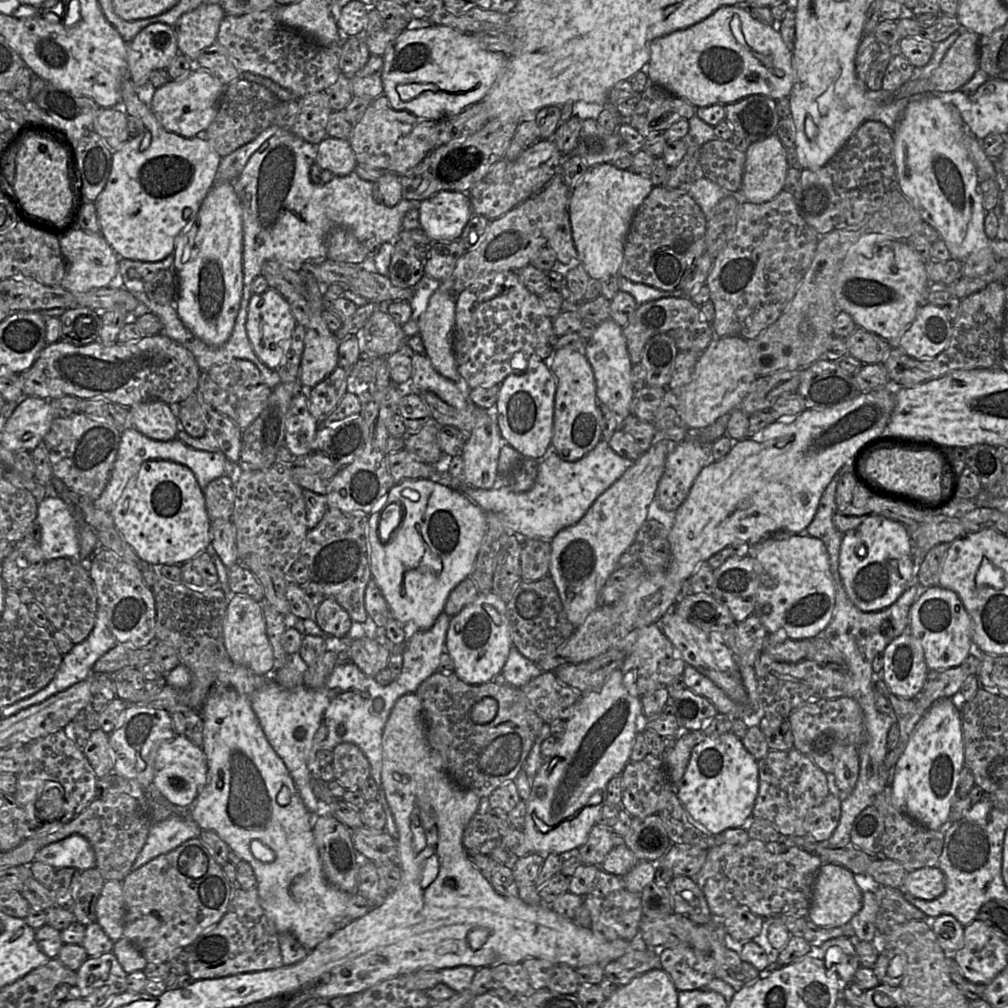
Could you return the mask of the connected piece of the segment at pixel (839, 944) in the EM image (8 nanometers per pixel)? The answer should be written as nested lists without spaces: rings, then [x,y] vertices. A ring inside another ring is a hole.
[[[848,937],[830,939],[820,947],[824,951],[827,968],[835,969],[843,983],[851,983],[860,967],[855,946]]]

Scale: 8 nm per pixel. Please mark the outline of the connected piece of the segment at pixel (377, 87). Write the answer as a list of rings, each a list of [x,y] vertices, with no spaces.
[[[371,54],[365,66],[350,78],[353,96],[367,97],[374,100],[382,95],[382,70],[383,57]]]

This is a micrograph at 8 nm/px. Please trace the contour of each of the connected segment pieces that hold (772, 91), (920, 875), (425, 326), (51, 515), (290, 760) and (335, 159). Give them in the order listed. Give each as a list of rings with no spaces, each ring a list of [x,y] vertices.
[[[740,6],[721,7],[687,28],[654,39],[650,44],[649,61],[641,71],[648,75],[649,84],[664,88],[695,108],[727,105],[754,94],[777,101],[788,98],[794,84],[793,53],[784,43],[780,32]]]
[[[938,866],[923,867],[909,871],[903,887],[905,895],[923,900],[933,900],[942,895],[946,888],[945,875]]]
[[[438,288],[430,297],[427,309],[418,317],[417,323],[425,347],[425,355],[428,356],[433,367],[444,377],[454,381],[462,394],[468,398],[471,388],[458,372],[453,350],[455,310],[455,299]]]
[[[46,496],[37,506],[40,526],[39,546],[46,561],[57,558],[78,559],[79,539],[75,518],[59,497]]]
[[[442,612],[436,619],[433,626],[428,630],[416,630],[405,641],[405,649],[402,653],[403,666],[401,674],[390,684],[382,686],[371,677],[362,672],[354,663],[335,665],[325,685],[319,689],[307,688],[304,684],[293,688],[284,688],[273,679],[268,681],[250,696],[252,708],[259,720],[259,723],[277,755],[287,767],[300,796],[310,813],[317,813],[320,809],[320,802],[313,792],[314,782],[320,780],[320,767],[317,762],[319,750],[332,751],[337,745],[343,742],[350,742],[357,745],[365,754],[371,765],[371,778],[374,779],[377,789],[377,800],[382,804],[386,814],[385,831],[396,840],[398,831],[394,816],[387,803],[385,792],[382,786],[382,736],[384,727],[389,715],[397,700],[408,694],[415,693],[418,687],[433,673],[437,672],[441,654],[445,651],[447,630],[451,617]]]
[[[328,136],[317,145],[315,163],[334,176],[348,175],[358,164],[349,140]]]

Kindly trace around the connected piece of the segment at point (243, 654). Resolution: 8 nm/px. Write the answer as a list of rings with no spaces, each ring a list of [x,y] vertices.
[[[233,594],[231,597],[223,621],[223,639],[227,653],[235,664],[245,666],[257,675],[270,675],[276,669],[262,605],[249,596]]]

